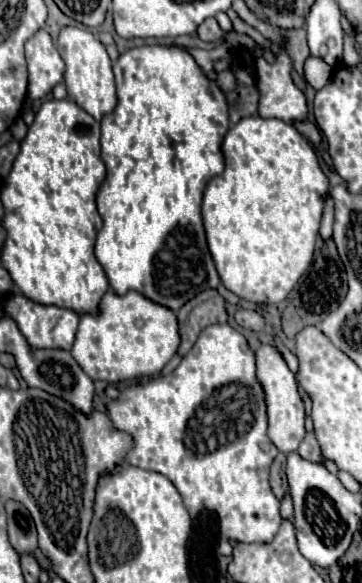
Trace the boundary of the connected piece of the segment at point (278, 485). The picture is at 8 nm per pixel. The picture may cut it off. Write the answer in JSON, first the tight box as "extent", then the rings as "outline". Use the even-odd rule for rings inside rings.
{"extent":[270,453,288,499],"outline":[[[278,453],[278,457],[272,463],[272,469],[270,469],[270,485],[272,485],[272,491],[278,499],[284,499],[288,493],[288,481],[284,475],[284,465],[286,465],[286,455]]]}

